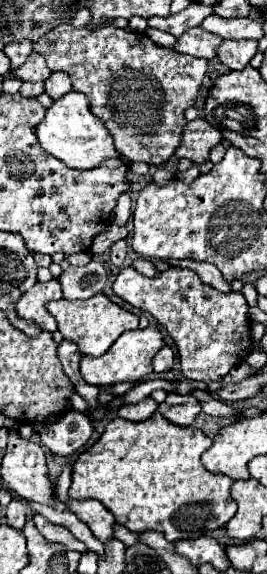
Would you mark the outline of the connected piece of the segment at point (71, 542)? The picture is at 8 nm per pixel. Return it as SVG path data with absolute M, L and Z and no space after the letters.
M34 513L34 519L32 519L38 527L38 531L52 543L60 543L72 551L80 551L80 553L86 553L86 545L82 541L78 541L66 527L60 527L60 525L54 525L50 523L48 519L40 517L38 513Z

